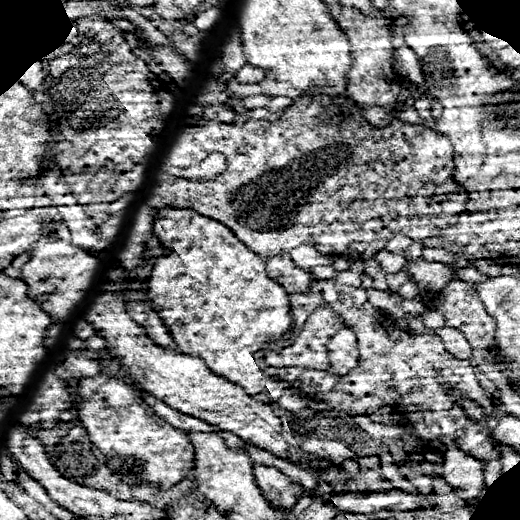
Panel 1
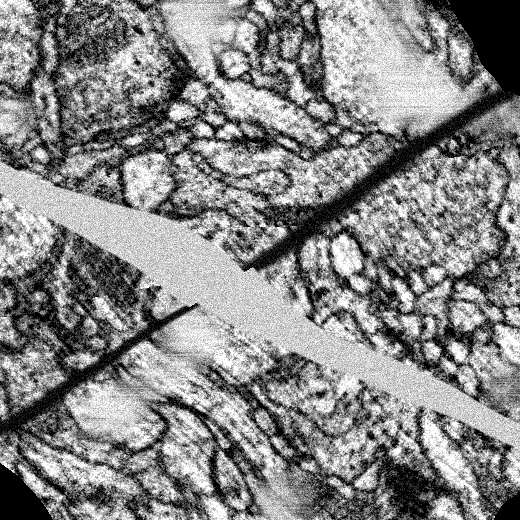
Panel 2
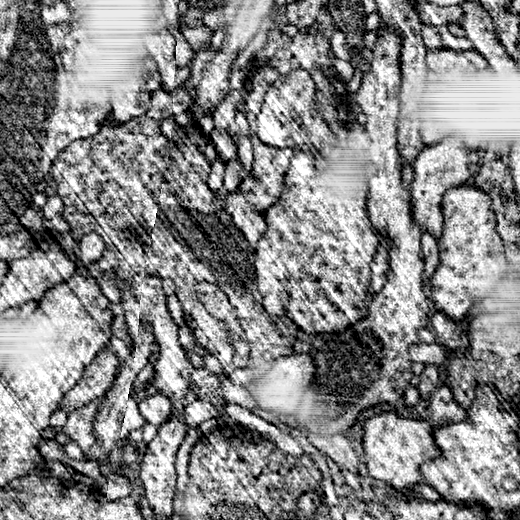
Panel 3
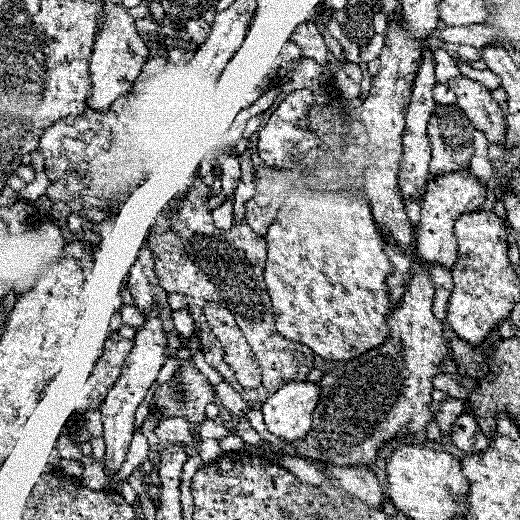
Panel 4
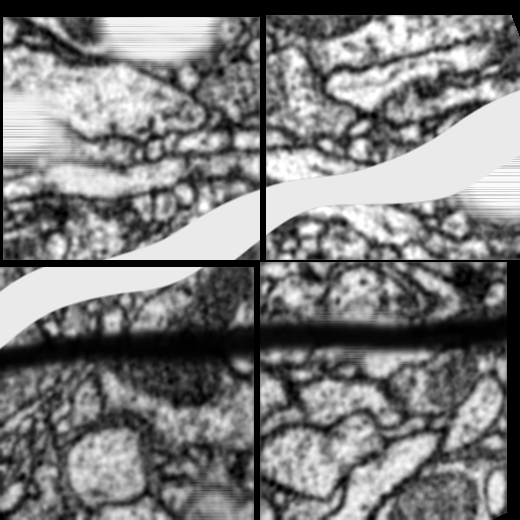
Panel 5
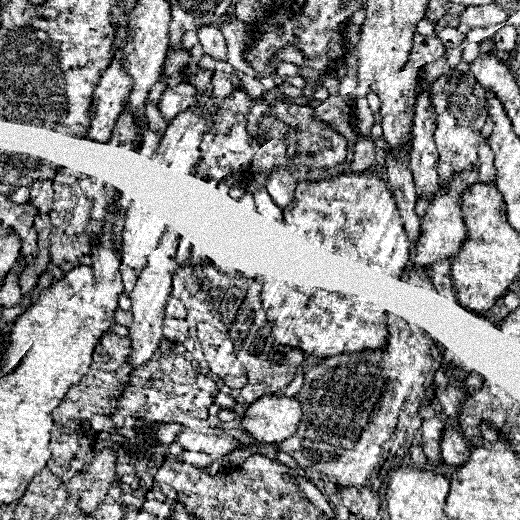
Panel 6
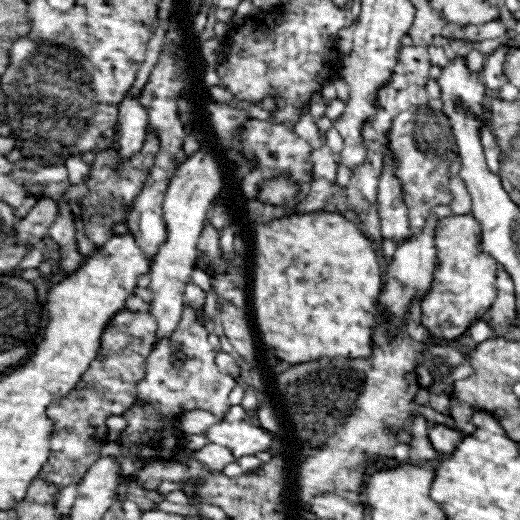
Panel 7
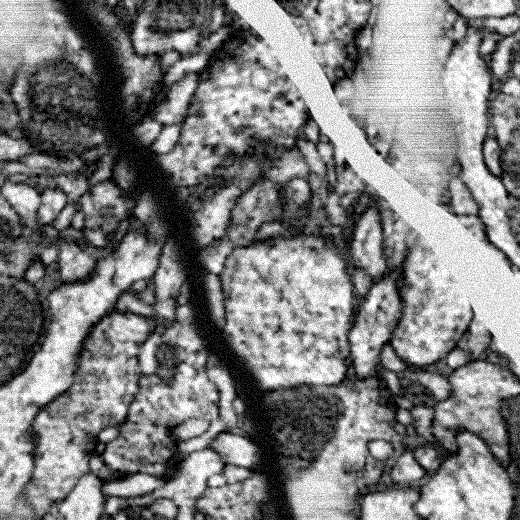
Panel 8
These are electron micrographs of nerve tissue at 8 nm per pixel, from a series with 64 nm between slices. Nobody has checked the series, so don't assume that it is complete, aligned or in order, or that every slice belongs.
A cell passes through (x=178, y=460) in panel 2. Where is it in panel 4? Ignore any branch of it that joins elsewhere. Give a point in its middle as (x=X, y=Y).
(x=459, y=193)

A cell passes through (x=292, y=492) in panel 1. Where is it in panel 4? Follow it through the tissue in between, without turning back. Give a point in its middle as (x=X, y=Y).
(x=452, y=132)

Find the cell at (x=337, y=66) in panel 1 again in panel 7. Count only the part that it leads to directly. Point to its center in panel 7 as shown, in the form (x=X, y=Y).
(x=7, y=443)

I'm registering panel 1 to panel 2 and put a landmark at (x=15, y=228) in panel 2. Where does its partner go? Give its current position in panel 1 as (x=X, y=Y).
(x=57, y=273)

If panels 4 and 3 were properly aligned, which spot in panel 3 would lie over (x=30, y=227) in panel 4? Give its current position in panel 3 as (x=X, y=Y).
(x=44, y=250)

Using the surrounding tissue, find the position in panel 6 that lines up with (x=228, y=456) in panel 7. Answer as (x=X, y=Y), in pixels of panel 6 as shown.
(x=207, y=463)

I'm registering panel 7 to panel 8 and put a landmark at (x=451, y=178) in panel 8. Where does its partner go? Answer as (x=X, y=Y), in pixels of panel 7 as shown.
(x=451, y=181)

